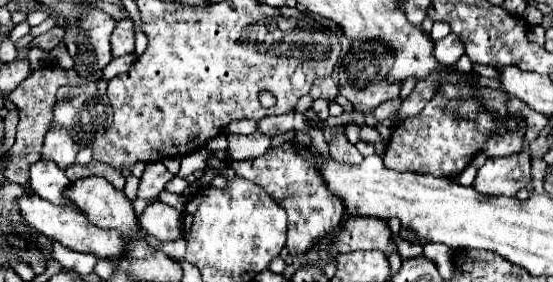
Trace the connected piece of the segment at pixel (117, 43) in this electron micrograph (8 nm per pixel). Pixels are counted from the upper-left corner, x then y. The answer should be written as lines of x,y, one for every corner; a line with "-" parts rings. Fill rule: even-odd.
122,19
116,23
112,33
112,57
122,57
134,53
134,23

